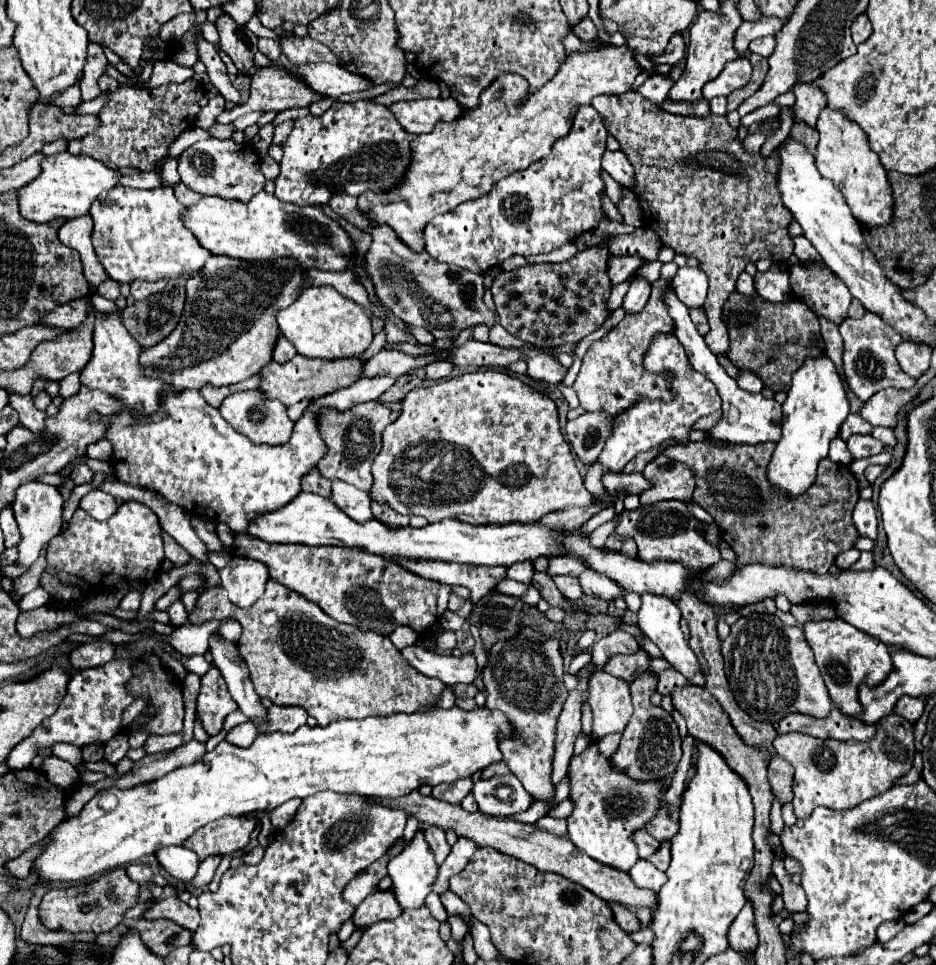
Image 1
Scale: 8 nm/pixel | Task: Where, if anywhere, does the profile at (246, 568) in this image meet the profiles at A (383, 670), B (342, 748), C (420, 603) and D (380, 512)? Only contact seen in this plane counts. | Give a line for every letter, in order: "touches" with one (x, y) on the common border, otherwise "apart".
A: touches (235, 604)
B: apart
C: touches (265, 565)
D: apart

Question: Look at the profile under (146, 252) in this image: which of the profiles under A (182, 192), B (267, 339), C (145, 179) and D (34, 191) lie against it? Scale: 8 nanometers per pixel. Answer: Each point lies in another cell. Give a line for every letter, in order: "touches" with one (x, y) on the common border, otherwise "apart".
A: touches (177, 198)
B: touches (202, 267)
C: touches (140, 188)
D: touches (99, 195)

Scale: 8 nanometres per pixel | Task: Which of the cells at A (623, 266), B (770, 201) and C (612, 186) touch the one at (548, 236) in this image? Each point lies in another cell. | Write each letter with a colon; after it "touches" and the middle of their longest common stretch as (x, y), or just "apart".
A: apart
B: touches (601, 118)
C: touches (602, 180)

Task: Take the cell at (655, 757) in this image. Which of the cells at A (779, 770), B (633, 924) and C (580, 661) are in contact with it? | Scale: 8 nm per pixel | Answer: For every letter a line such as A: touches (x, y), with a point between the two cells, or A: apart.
A: apart
B: apart
C: apart

